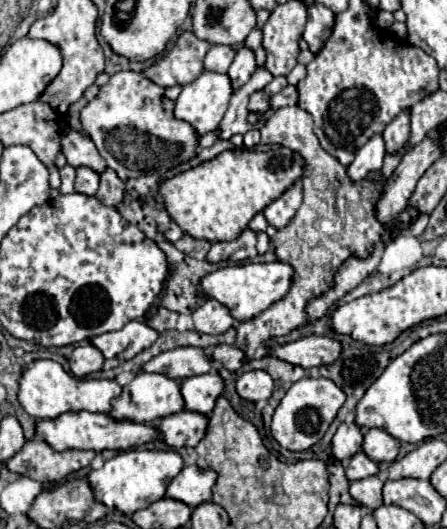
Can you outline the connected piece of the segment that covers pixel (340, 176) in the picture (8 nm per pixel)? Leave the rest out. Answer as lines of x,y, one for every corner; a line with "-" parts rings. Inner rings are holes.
298,106
278,108
276,114
266,120
260,132
262,144
286,146
294,152
300,152
306,160
306,174
302,178
304,202
292,222
284,230
278,230
270,240
270,250
278,256
278,260
294,266
294,284
286,298
272,304
272,308
264,310
260,316
236,326
236,348
244,352
242,362
250,362
266,340
286,336
288,332
304,324
306,302
332,286
336,268
340,268
340,264
348,260
348,256
370,256
374,242
380,240
380,234
386,232
374,216
374,206
382,190
380,172
374,172
360,184
352,184
352,180
348,180
346,168
334,156
320,148
316,134
312,132
312,116
308,112

